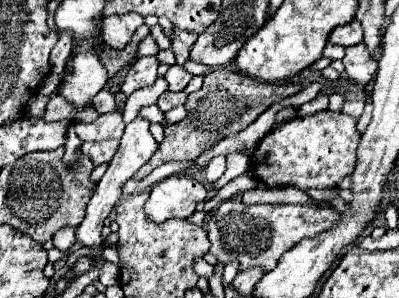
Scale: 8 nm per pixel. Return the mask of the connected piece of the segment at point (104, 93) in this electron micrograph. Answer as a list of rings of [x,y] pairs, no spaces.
[[[104,88],[92,99],[91,105],[103,115],[116,109],[115,96]]]

